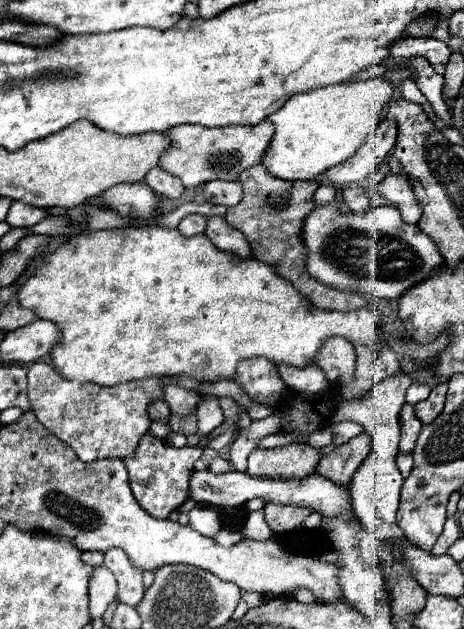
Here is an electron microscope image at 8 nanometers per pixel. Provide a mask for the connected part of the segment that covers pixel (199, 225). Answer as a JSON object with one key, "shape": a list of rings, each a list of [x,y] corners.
{"shape":[[[191,214],[191,216],[185,216],[181,222],[179,222],[179,228],[177,228],[183,236],[195,236],[195,234],[201,234],[205,230],[205,216],[199,216],[199,214]]]}

